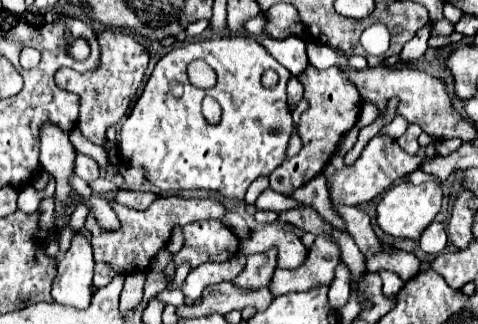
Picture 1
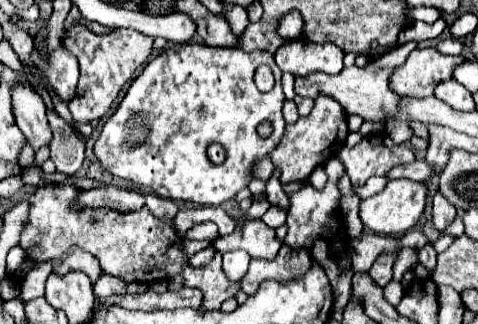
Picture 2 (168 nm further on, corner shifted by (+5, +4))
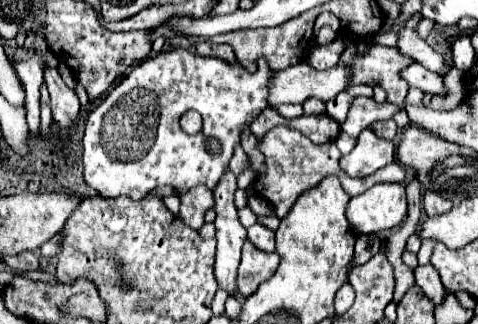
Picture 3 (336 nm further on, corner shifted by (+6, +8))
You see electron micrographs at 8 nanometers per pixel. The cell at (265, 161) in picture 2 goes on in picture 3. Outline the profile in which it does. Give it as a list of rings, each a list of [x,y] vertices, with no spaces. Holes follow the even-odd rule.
[[[236,146],[234,156],[230,160],[230,172],[234,172],[234,176],[240,176],[244,170],[250,170],[250,168],[252,168],[252,162],[250,162],[248,154],[240,146]]]

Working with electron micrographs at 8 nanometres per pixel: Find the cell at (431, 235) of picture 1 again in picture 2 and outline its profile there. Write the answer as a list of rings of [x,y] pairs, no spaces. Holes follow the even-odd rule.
[[[427,244],[425,248],[419,250],[419,262],[425,266],[425,270],[429,272],[429,278],[431,278],[433,270],[435,270],[435,264],[437,264],[437,252],[433,250],[431,244]]]

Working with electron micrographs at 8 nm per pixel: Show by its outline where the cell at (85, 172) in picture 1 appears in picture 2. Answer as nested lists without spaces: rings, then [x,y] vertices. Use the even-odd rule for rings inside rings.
[[[53,108],[47,110],[47,122],[53,132],[53,140],[49,144],[49,150],[51,150],[49,158],[53,160],[57,172],[71,176],[83,164],[85,146],[81,138],[75,134],[75,130]]]

